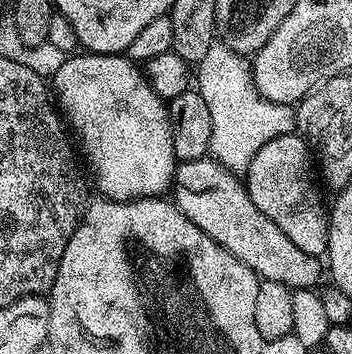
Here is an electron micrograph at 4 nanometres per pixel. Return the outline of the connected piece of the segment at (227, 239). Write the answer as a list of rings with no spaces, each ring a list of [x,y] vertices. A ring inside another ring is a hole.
[[[216,160],[180,161],[173,174],[171,200],[180,212],[195,222],[195,226],[199,226],[199,230],[203,230],[203,234],[219,242],[223,250],[235,254],[235,258],[257,273],[261,280],[279,282],[290,290],[313,290],[318,287],[316,284],[321,276],[323,280],[318,257],[307,254],[307,250],[299,250],[299,246],[295,246],[255,202],[251,202],[244,183]]]

